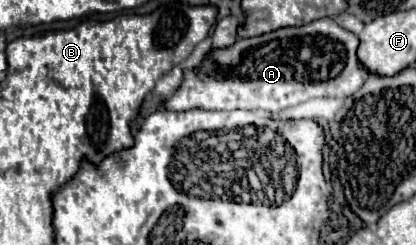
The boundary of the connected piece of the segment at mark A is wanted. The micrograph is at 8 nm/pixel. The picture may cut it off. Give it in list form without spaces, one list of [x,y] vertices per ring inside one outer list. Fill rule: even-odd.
[[[334,18],[314,20],[310,24],[298,28],[280,28],[268,34],[260,34],[254,38],[240,38],[228,48],[210,48],[202,60],[202,64],[194,70],[184,72],[182,84],[174,90],[170,98],[164,100],[166,110],[254,110],[266,108],[278,112],[288,106],[296,106],[310,98],[344,98],[358,92],[370,72],[360,64],[356,56],[360,40],[356,34],[342,28]]]

